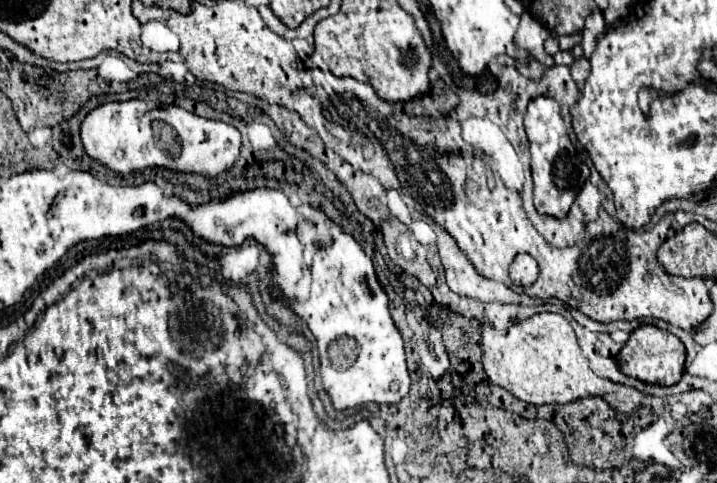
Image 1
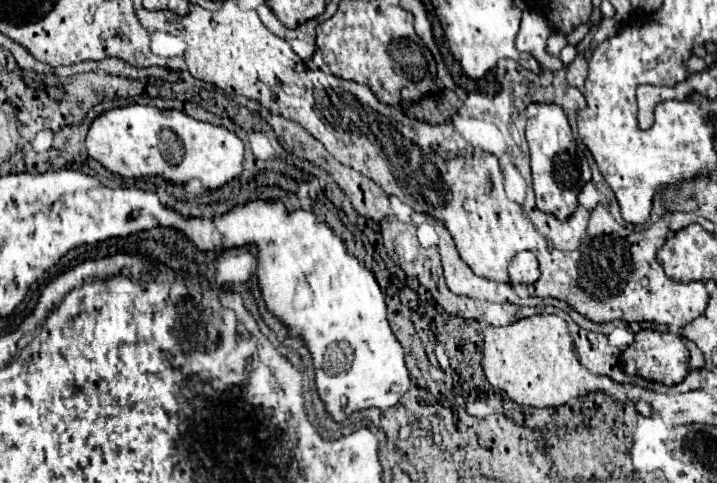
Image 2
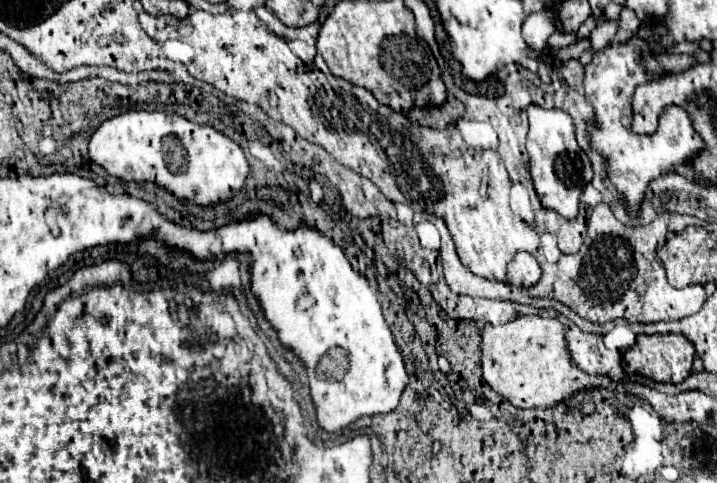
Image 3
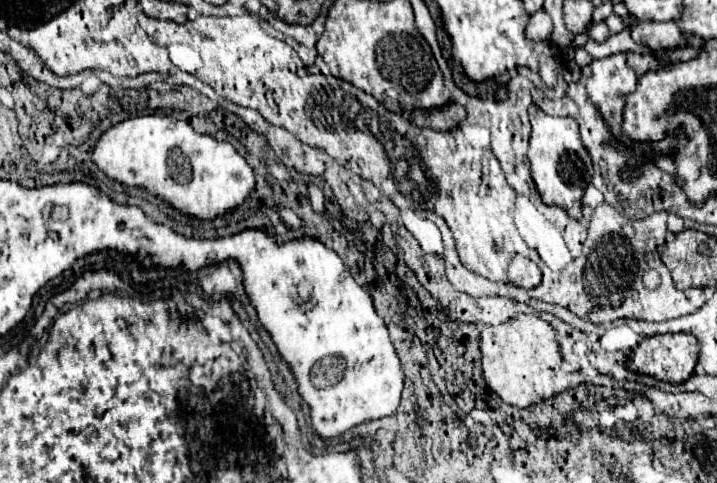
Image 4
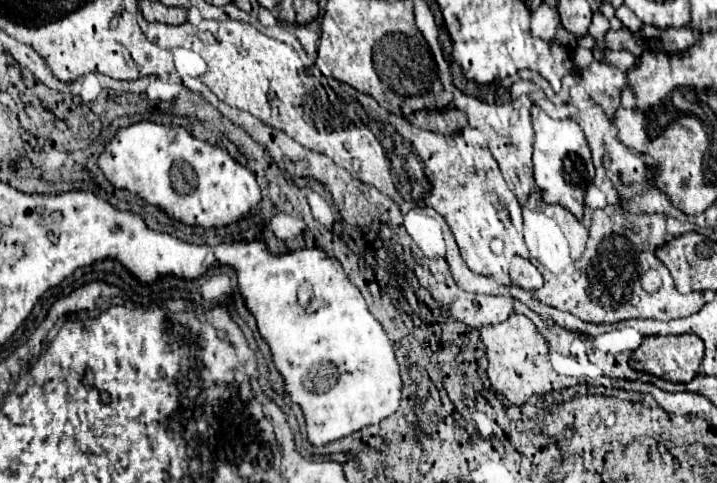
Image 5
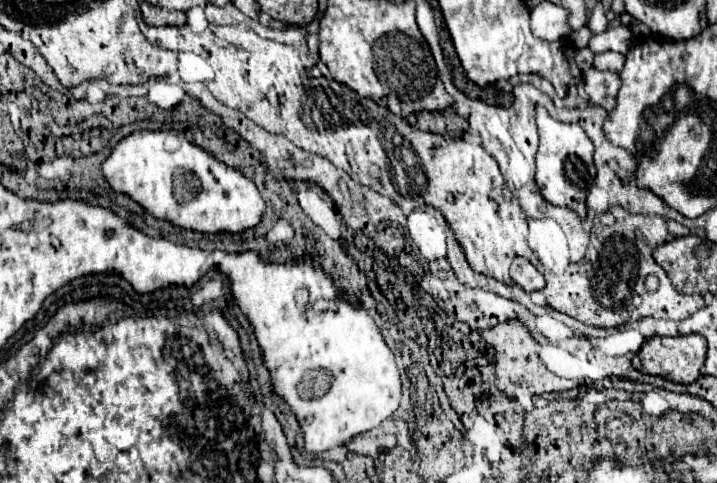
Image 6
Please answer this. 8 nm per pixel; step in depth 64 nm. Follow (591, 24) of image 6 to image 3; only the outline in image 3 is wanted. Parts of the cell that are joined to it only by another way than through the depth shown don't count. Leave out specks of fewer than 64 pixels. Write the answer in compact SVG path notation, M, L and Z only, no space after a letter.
M600 22L600 24L592 30L592 34L590 34L592 48L594 48L594 50L602 50L604 46L608 46L608 44L612 42L616 30L618 30L616 22Z

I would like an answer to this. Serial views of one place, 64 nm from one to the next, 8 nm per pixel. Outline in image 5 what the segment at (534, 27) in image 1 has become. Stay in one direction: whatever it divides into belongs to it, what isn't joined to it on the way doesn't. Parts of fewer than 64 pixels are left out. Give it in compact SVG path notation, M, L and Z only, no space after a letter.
M542 2L538 10L532 12L532 24L530 24L532 36L538 36L542 40L554 40L558 26L560 26L560 12L554 6Z

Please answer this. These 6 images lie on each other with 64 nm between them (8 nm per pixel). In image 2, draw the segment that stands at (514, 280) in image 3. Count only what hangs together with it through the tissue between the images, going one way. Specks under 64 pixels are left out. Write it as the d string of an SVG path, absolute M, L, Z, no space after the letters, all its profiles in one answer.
M518 252L510 262L510 282L516 284L534 284L540 278L538 260L532 252Z

